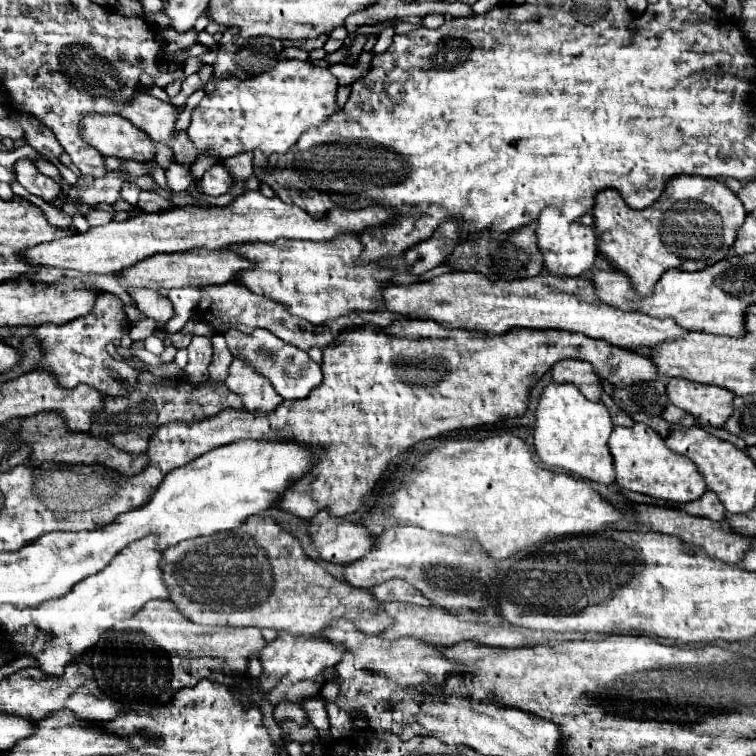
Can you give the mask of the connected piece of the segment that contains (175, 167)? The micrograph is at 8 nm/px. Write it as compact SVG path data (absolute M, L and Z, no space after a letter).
M174 159L170 163L170 167L166 169L166 181L168 181L168 187L178 193L186 191L190 185L196 183L190 165L178 165Z

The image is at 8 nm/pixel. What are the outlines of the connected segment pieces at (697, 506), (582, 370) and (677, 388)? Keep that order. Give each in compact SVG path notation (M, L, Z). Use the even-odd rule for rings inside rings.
M706 491L700 499L690 501L690 503L682 503L682 505L674 505L694 517L706 517L712 521L722 521L726 509L722 507L722 503L718 501L718 497L712 491Z
M568 359L568 361L558 361L552 369L552 379L556 383L574 383L582 395L590 401L600 401L600 395L602 395L602 385L600 385L600 379L596 377L594 369L590 363L586 361L574 361L574 359Z
M670 379L666 385L666 393L676 407L690 413L700 425L722 427L734 411L734 393L728 393L722 387L700 385L684 379Z

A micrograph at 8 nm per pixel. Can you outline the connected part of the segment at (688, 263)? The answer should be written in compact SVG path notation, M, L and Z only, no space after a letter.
M678 175L670 181L670 185L664 187L664 193L658 203L652 207L646 207L642 211L634 211L626 207L622 197L614 189L600 191L596 195L596 205L592 209L592 217L596 217L596 233L598 233L598 253L606 257L612 267L626 273L630 277L630 283L636 293L642 297L650 295L654 291L654 285L662 277L666 269L682 269L682 271L698 271L708 265L714 265L726 257L732 255L732 243L736 237L736 231L740 229L746 211L740 203L740 199L720 181L698 177L698 175Z

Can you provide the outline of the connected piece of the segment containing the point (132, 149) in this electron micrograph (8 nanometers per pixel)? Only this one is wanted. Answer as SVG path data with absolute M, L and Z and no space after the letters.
M86 113L82 117L82 141L106 157L114 155L146 163L154 155L152 139L120 115Z

